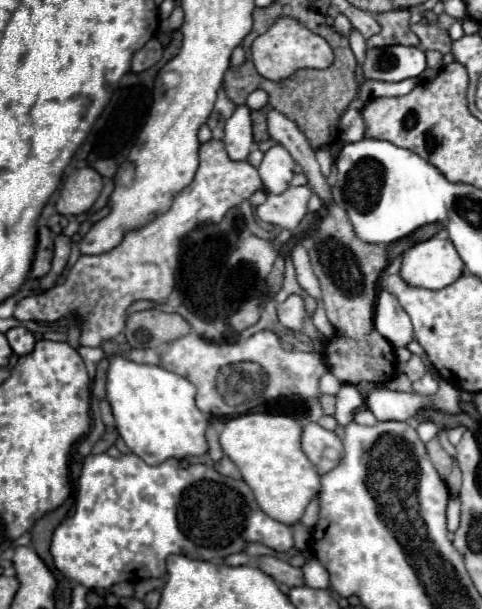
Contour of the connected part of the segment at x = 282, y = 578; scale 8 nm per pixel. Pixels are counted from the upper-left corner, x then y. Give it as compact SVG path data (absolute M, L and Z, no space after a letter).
M257 556L257 564L265 574L273 576L277 582L281 582L281 584L285 584L289 588L305 584L301 568L295 568L289 562L283 562L283 560L275 558L275 556Z

